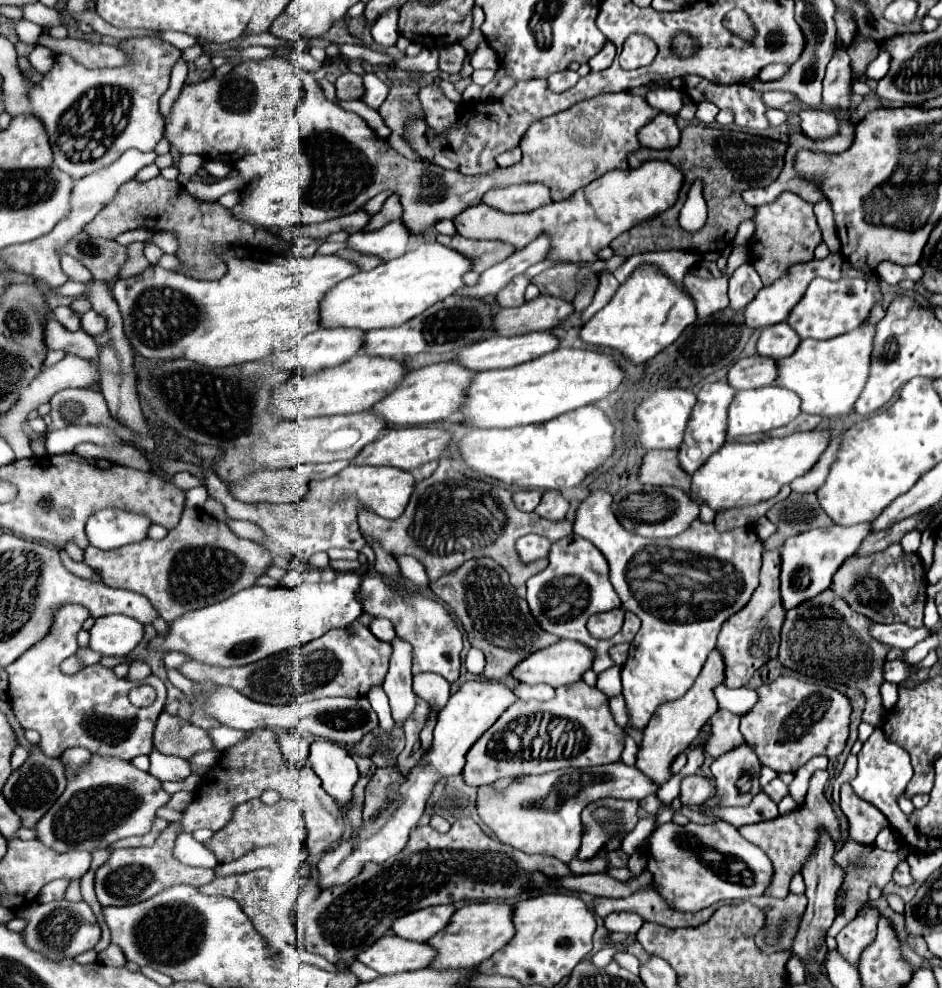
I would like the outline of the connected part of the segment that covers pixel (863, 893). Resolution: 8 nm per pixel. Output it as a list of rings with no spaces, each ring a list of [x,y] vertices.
[[[850,837],[844,841],[842,849],[838,853],[834,853],[834,863],[844,871],[844,879],[842,879],[840,889],[836,891],[836,917],[834,917],[832,927],[828,929],[828,937],[836,937],[838,931],[854,917],[858,905],[868,897],[870,883],[878,883],[880,887],[890,883],[894,869],[902,861],[906,861],[902,851],[884,851],[876,845],[862,845]]]

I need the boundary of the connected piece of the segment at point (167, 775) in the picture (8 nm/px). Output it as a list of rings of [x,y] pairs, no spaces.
[[[154,749],[150,753],[150,773],[158,781],[182,781],[190,775],[190,765],[182,757],[162,755]]]

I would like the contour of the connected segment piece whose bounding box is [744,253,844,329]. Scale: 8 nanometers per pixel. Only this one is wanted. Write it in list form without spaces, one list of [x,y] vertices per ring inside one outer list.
[[[830,253],[826,259],[812,259],[808,263],[798,263],[798,265],[792,265],[792,269],[780,277],[780,281],[774,281],[772,285],[760,289],[760,293],[754,297],[754,301],[746,307],[744,315],[746,315],[746,325],[752,327],[752,329],[760,329],[760,327],[768,327],[768,325],[776,325],[780,321],[786,321],[788,313],[792,311],[792,307],[804,297],[810,281],[814,277],[824,277],[824,279],[830,279],[830,281],[836,281],[840,279],[842,275],[842,257],[838,253]]]

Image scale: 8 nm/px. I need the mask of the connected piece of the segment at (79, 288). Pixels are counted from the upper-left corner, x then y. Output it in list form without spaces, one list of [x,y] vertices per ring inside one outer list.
[[[68,281],[66,285],[58,287],[58,289],[56,289],[56,293],[60,293],[60,295],[72,295],[72,297],[80,297],[80,295],[84,293],[84,289],[86,289],[86,287],[88,287],[86,283],[78,283],[78,281]]]

